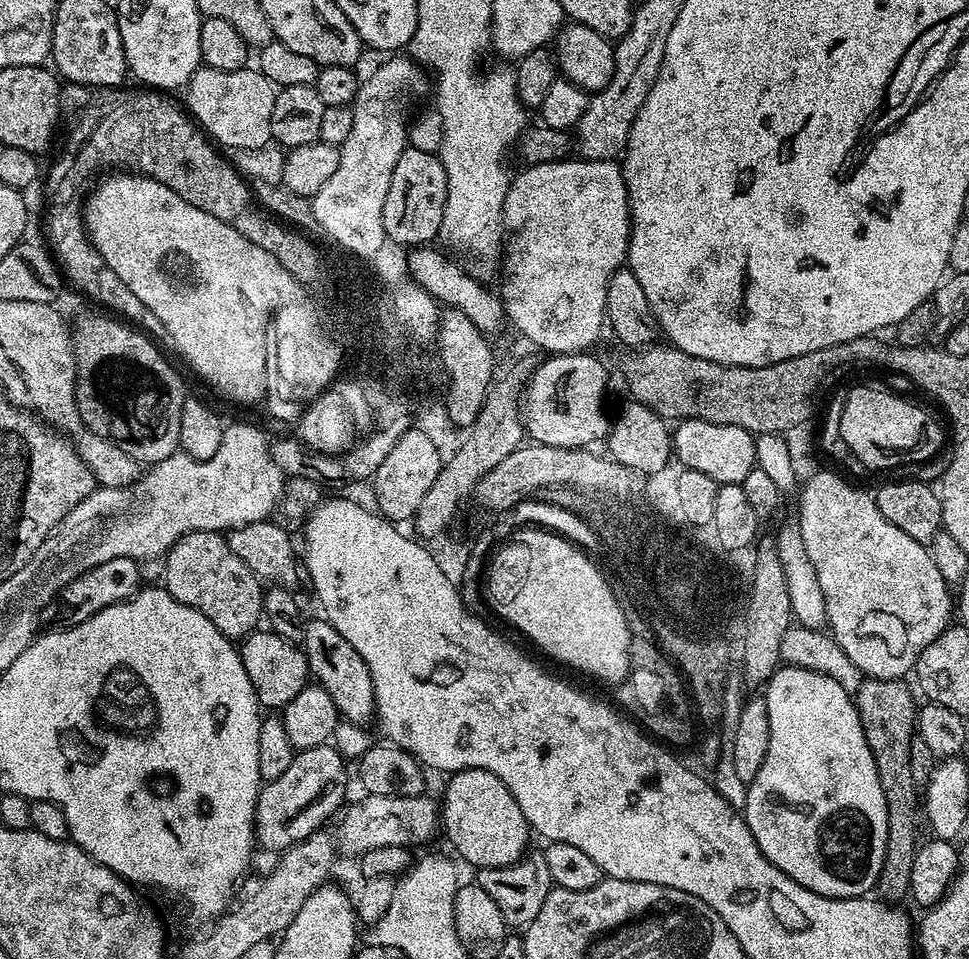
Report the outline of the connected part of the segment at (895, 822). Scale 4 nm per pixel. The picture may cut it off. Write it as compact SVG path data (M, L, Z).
M864 678L854 693L858 718L866 734L866 746L870 746L870 754L874 754L878 786L882 786L882 798L886 798L886 854L875 891L888 902L900 902L903 896L909 895L910 870L918 847L916 838L920 834L920 824L922 828L918 787L910 767L910 744L917 731L918 701L904 683L903 679Z

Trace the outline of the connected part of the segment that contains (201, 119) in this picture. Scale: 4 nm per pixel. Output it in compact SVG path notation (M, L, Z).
M201 66L188 81L187 92L187 111L217 145L225 144L229 150L261 148L272 140L270 114L274 114L277 89L255 67L214 70Z

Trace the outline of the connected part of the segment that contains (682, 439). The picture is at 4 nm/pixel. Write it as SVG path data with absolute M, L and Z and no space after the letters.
M705 420L679 421L672 432L672 450L684 468L699 470L718 485L743 484L746 474L756 467L756 436L742 430L742 426L722 426Z

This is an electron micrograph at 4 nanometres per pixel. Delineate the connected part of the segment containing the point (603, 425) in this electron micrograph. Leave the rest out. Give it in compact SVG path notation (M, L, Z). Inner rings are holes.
M587 351L552 354L541 359L532 372L522 397L522 419L529 441L555 448L588 448L591 440L603 441L610 427L610 416L604 413L604 391L608 388L608 372L596 356Z

